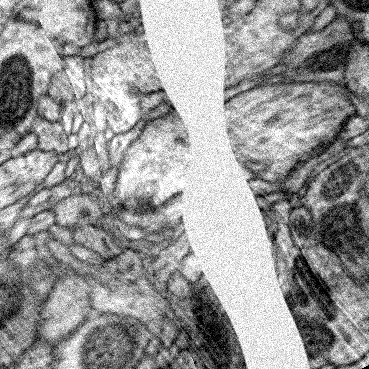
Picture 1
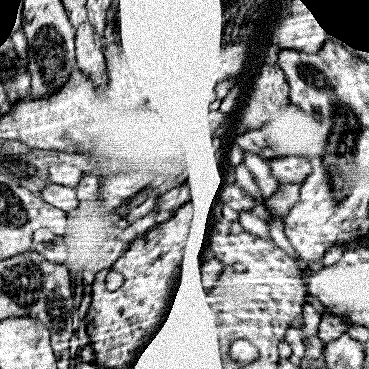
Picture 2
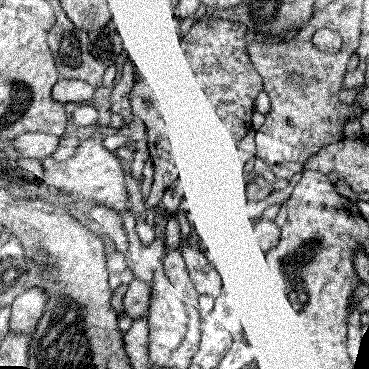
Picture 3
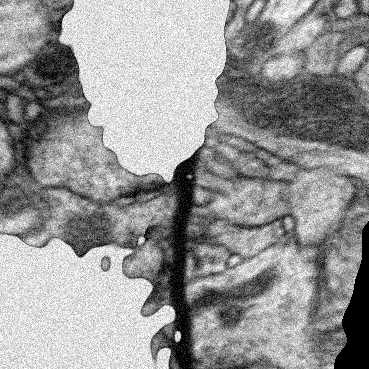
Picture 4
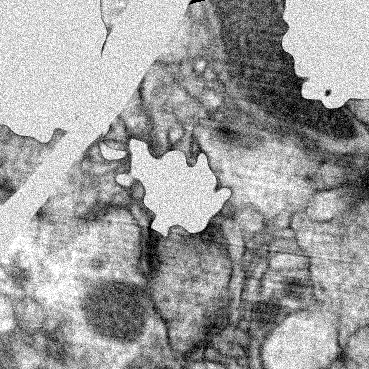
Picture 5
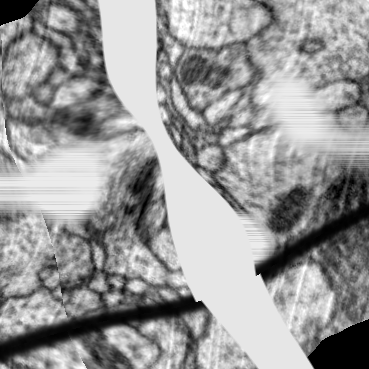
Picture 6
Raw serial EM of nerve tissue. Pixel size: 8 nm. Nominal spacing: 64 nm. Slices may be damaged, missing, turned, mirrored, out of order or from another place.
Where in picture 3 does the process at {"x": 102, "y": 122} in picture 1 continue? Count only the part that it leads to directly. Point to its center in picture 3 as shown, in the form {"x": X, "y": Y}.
{"x": 285, "y": 171}

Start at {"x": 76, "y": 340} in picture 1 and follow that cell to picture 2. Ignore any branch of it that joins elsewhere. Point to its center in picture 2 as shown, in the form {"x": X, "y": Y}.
{"x": 51, "y": 50}

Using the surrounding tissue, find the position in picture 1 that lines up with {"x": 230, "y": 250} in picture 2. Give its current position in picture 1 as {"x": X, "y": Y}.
{"x": 127, "y": 104}

